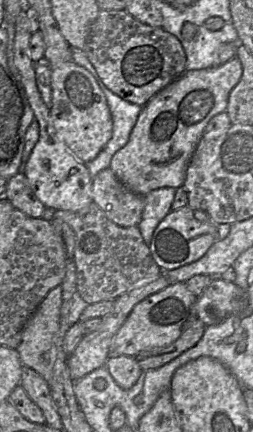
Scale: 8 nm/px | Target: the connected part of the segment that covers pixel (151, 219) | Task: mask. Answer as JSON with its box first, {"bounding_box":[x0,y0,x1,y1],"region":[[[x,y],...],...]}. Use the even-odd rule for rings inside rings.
{"bounding_box":[137,187,176,245],"region":[[[162,187],[152,190],[144,196],[144,210],[137,227],[146,244],[149,245],[154,230],[171,211],[175,193],[176,188]]]}

